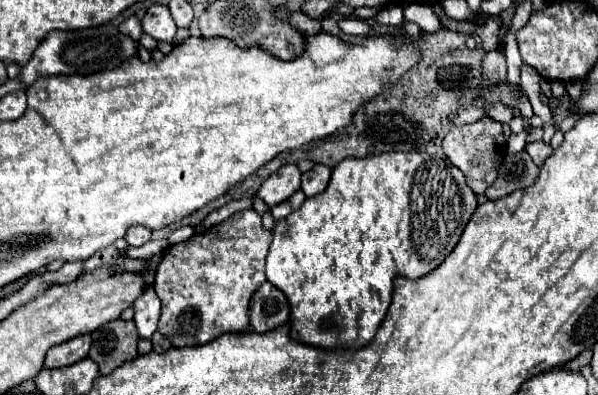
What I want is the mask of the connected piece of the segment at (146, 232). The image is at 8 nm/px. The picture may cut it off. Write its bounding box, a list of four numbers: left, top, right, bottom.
[125,226,151,246]

